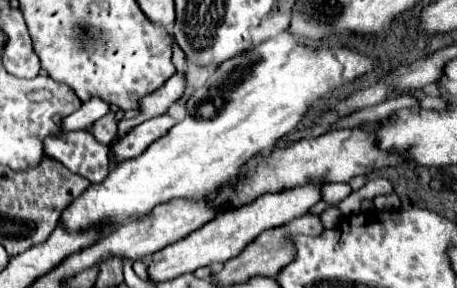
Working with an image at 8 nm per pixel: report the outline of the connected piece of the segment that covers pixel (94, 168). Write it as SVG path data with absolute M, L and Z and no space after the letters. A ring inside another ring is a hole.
M65 132L63 136L49 136L43 140L43 148L49 156L59 160L71 172L87 178L89 182L99 182L109 172L109 148L93 140L87 132Z

